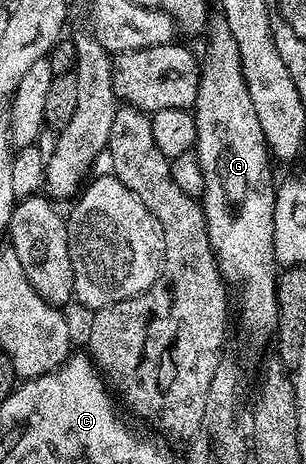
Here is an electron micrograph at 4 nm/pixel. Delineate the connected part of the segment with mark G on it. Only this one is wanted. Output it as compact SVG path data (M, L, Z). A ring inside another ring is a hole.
M221 16L214 17L207 27L207 39L209 43L205 46L205 58L200 59L201 79L199 80L199 88L197 89L197 103L191 108L191 113L195 124L197 125L197 145L195 153L201 171L203 172L203 180L205 181L205 193L203 195L203 205L205 208L205 219L207 220L207 232L211 240L211 248L213 255L217 261L217 267L221 273L221 277L225 279L230 287L237 289L237 298L235 294L235 302L241 305L241 330L253 342L270 341L271 335L277 328L277 275L279 273L279 265L275 252L275 216L273 209L275 208L277 186L273 182L273 170L269 167L271 163L270 146L265 142L263 130L260 128L259 118L256 116L255 106L251 100L247 84L244 82L243 72L241 71L239 48L236 47L236 42L232 38L232 32L228 28L227 23Z

